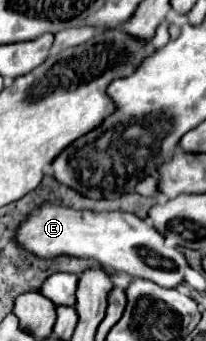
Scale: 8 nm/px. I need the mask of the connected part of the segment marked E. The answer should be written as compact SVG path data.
M45 204L17 230L17 242L41 258L59 254L93 258L105 268L111 266L113 270L123 270L163 288L177 288L185 278L185 268L189 268L187 258L177 248L163 246L163 238L157 230L153 230L147 220L129 212L77 212L65 206Z

